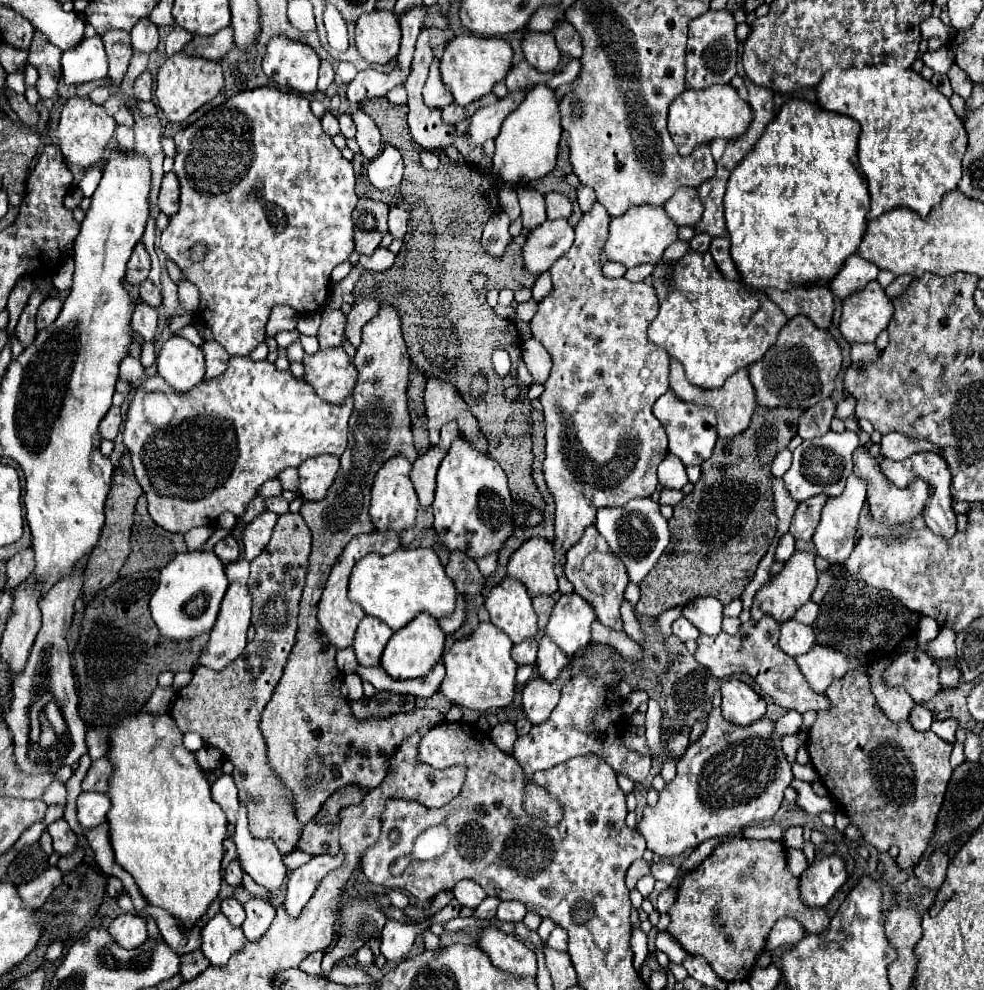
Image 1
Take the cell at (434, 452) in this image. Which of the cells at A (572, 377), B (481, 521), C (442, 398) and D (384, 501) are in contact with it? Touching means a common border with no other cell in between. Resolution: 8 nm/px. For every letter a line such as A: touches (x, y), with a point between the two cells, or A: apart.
A: apart
B: touches (438, 468)
C: touches (442, 426)
D: touches (413, 485)

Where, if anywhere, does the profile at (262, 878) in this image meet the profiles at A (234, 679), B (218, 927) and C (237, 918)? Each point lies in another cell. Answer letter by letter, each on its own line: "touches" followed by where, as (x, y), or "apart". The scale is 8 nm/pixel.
A: touches (265, 838)
B: apart
C: apart

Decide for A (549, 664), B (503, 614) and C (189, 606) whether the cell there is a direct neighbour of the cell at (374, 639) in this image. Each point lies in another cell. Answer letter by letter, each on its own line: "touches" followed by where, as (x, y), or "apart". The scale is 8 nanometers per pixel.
A: apart
B: apart
C: apart

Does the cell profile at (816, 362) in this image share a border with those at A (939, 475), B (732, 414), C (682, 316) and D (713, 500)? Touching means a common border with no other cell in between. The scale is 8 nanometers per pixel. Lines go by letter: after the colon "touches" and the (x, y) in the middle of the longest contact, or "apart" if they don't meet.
A: apart
B: touches (753, 387)
C: touches (771, 347)
D: touches (780, 407)

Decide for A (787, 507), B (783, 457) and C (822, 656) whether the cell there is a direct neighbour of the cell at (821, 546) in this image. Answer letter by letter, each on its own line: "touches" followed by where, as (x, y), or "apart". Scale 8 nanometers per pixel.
A: apart
B: apart
C: apart

